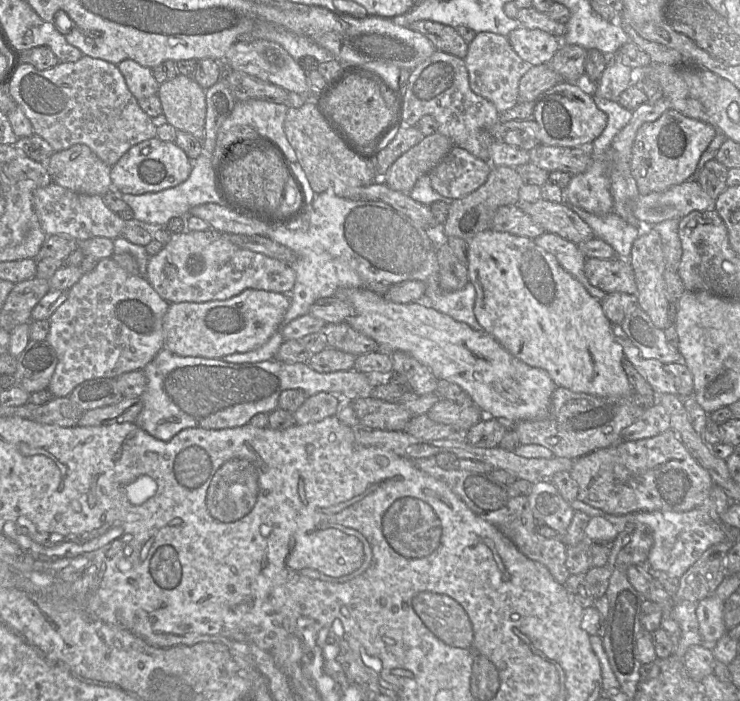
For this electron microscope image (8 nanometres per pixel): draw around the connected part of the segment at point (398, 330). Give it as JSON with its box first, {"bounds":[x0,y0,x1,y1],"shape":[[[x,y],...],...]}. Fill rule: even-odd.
{"bounds":[333,288,557,425],"shape":[[[345,288],[339,290],[333,296],[337,296],[349,302],[353,306],[354,313],[345,322],[350,324],[357,331],[375,340],[378,344],[378,350],[385,351],[389,354],[391,354],[393,351],[404,351],[409,353],[420,363],[427,366],[437,379],[447,380],[449,382],[459,385],[465,392],[469,394],[472,400],[481,408],[486,416],[496,419],[505,418],[511,421],[514,425],[514,423],[517,421],[542,419],[548,415],[551,404],[551,396],[554,390],[557,388],[556,384],[554,383],[548,372],[541,368],[529,366],[528,364],[514,357],[503,346],[501,346],[501,344],[497,340],[495,340],[484,330],[476,331],[466,323],[456,321],[452,317],[439,312],[430,305],[426,304],[424,301],[412,303],[396,303],[385,299],[383,296],[368,288]]]}

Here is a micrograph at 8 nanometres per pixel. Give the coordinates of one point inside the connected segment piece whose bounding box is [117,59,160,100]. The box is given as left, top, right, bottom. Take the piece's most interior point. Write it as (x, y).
(140, 81)

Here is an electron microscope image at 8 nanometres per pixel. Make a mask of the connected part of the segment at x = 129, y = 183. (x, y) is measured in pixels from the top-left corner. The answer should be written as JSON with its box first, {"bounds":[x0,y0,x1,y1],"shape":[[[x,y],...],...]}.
{"bounds":[110,137,193,194],"shape":[[[154,137],[132,146],[111,167],[110,177],[113,188],[123,194],[158,192],[186,181],[191,174],[193,161],[176,143]]]}

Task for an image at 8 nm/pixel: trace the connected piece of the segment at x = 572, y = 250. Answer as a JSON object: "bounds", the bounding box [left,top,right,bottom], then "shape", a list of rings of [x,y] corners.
{"bounds":[533,232,607,301],"shape":[[[544,232],[533,240],[536,245],[554,255],[559,264],[575,277],[586,288],[590,295],[600,301],[605,298],[607,293],[592,286],[585,276],[584,264],[587,258],[579,250],[577,244],[550,232]]]}

